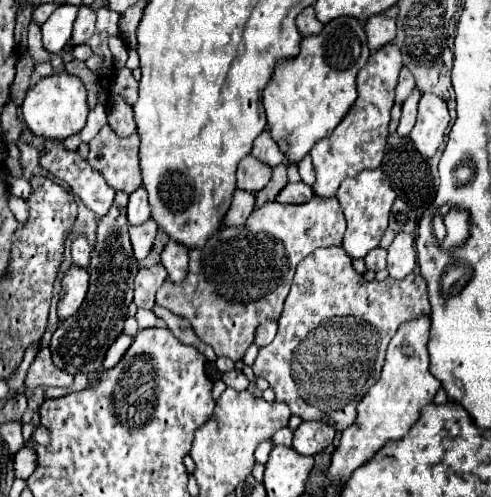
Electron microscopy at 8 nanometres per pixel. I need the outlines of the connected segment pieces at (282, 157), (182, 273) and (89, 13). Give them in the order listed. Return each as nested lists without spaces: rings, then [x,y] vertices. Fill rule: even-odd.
[[[264,130],[256,140],[254,140],[254,148],[252,154],[266,162],[268,166],[276,166],[276,164],[284,164],[286,162],[286,154],[278,148],[278,144],[274,142],[274,138],[270,136],[270,130]]]
[[[170,240],[162,252],[162,266],[168,270],[168,278],[174,280],[174,284],[180,284],[188,274],[188,250]]]
[[[82,6],[78,12],[78,18],[74,22],[74,32],[72,32],[72,44],[84,44],[90,40],[94,34],[94,24],[96,24],[96,10],[92,6]]]

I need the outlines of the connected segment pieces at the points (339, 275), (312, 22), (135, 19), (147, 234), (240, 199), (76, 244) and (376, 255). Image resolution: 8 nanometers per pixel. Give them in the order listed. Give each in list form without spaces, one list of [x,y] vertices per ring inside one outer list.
[[[342,246],[318,248],[298,266],[278,320],[278,334],[268,346],[260,348],[252,366],[254,374],[270,382],[276,400],[288,404],[292,414],[302,420],[322,420],[332,424],[336,430],[344,430],[356,420],[358,402],[368,394],[370,386],[376,384],[384,364],[386,346],[400,322],[422,314],[430,314],[430,302],[426,282],[420,274],[412,272],[402,280],[388,276],[382,282],[366,282],[352,268],[352,258]]]
[[[306,6],[306,8],[296,16],[296,26],[298,26],[298,30],[300,30],[302,36],[308,36],[308,34],[318,34],[324,24],[316,18],[314,8],[312,8],[312,6]]]
[[[140,2],[140,4],[134,4],[124,12],[123,18],[120,18],[118,27],[120,34],[122,34],[122,40],[128,48],[136,50],[138,42],[136,42],[136,29],[140,20],[142,20],[142,14],[144,14],[144,8],[146,8],[146,2]]]
[[[148,220],[146,224],[130,226],[128,232],[130,232],[130,240],[132,240],[136,260],[144,260],[152,248],[152,244],[154,244],[154,238],[156,238],[156,222]]]
[[[236,190],[234,192],[234,200],[230,210],[226,212],[224,224],[226,226],[236,226],[236,224],[244,224],[250,216],[250,212],[256,206],[256,194],[248,192],[248,190]]]
[[[74,238],[72,242],[72,260],[76,266],[80,268],[88,268],[90,264],[90,246],[86,242],[86,238]]]
[[[382,248],[370,250],[364,258],[364,264],[366,264],[366,270],[374,270],[374,272],[386,268],[386,250],[382,250]]]

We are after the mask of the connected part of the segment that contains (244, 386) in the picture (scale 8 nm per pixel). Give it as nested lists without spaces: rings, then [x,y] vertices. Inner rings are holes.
[[[238,370],[222,374],[222,380],[226,382],[226,386],[230,386],[234,390],[248,390],[248,386],[250,386],[250,380],[244,376],[244,372],[238,372]]]

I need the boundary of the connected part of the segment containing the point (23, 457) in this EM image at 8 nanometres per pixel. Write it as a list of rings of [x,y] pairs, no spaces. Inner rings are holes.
[[[26,444],[14,456],[14,474],[16,474],[16,478],[24,478],[26,480],[36,470],[36,466],[38,466],[38,454],[30,444]]]

